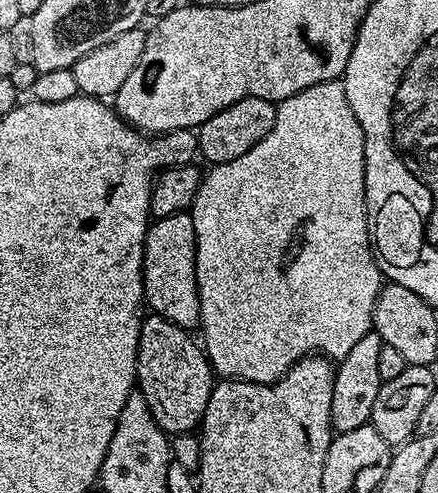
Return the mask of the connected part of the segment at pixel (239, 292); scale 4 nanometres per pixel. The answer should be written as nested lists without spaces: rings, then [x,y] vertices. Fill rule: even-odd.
[[[344,81],[320,82],[311,88],[303,88],[303,92],[276,103],[276,107],[275,128],[271,132],[267,132],[267,136],[263,136],[263,140],[259,140],[259,144],[255,144],[255,148],[251,148],[251,152],[243,152],[243,156],[239,156],[235,160],[227,160],[226,162],[210,165],[208,167],[209,170],[206,169],[204,171],[201,183],[197,189],[197,195],[193,198],[191,207],[193,223],[195,224],[195,240],[197,241],[195,268],[197,269],[197,291],[199,292],[199,308],[201,309],[201,321],[199,323],[201,334],[199,333],[199,338],[203,343],[205,356],[209,359],[214,375],[220,376],[225,380],[274,382],[283,377],[298,360],[306,358],[309,354],[323,354],[330,360],[345,358],[347,352],[351,352],[351,347],[357,341],[363,340],[363,336],[367,336],[373,330],[373,309],[383,285],[383,275],[380,268],[377,267],[377,259],[373,257],[373,243],[369,240],[369,221],[367,220],[367,208],[365,207],[365,137],[363,136],[363,128],[359,128],[359,120],[355,120],[355,112],[351,112],[351,104],[347,100]]]

